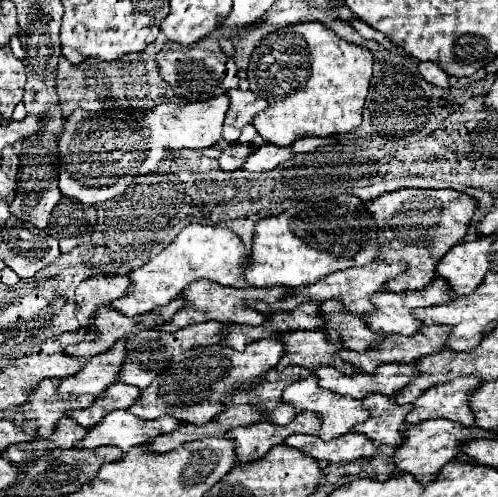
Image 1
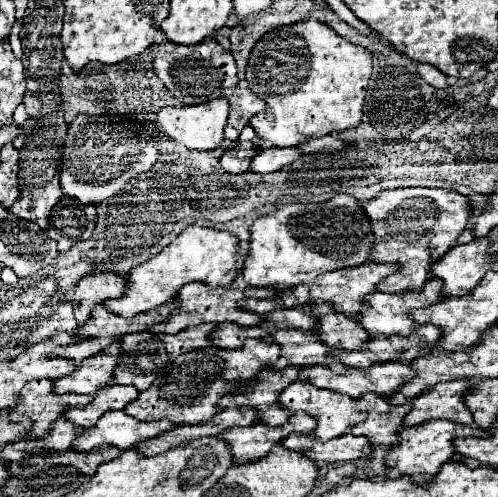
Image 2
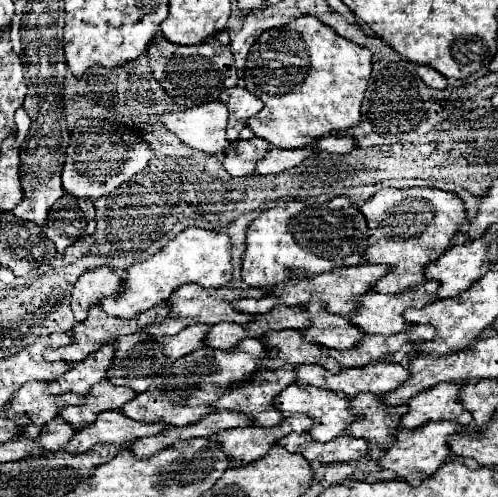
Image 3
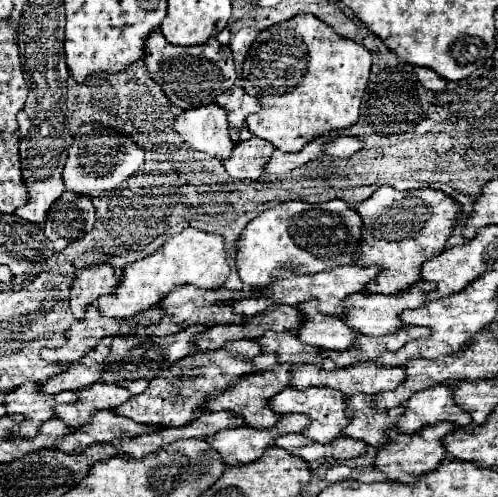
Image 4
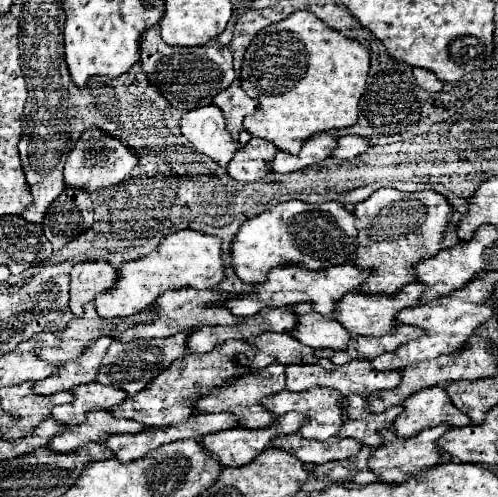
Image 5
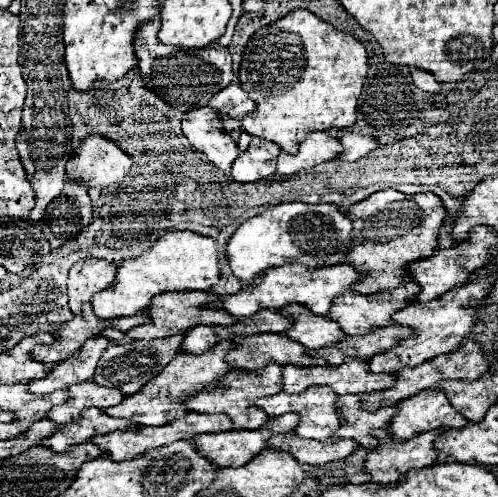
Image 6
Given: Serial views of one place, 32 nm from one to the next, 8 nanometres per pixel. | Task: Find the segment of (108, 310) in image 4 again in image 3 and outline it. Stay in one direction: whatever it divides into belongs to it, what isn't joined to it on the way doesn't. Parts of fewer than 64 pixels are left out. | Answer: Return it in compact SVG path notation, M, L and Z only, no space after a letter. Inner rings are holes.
M184 228L174 240L170 240L158 254L146 262L130 266L124 274L122 292L116 298L100 300L100 306L108 316L116 318L134 318L140 312L150 310L166 302L174 290L182 284L194 282L206 288L220 288L232 280L232 256L230 256L230 236L226 232L204 230L204 228Z

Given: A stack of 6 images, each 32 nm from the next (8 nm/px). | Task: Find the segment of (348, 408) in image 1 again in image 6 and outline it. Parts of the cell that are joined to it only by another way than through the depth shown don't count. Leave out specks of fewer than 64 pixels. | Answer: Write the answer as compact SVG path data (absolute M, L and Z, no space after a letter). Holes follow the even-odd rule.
M312 386L312 388L308 388L308 390L300 392L300 394L278 392L274 396L260 398L260 400L256 400L256 406L260 406L270 416L280 416L280 414L286 414L286 412L296 412L296 414L300 414L300 424L296 428L298 436L312 438L312 440L328 440L328 438L332 438L336 434L336 430L340 426L336 400L338 400L338 394L332 392L332 388L328 388L328 386Z

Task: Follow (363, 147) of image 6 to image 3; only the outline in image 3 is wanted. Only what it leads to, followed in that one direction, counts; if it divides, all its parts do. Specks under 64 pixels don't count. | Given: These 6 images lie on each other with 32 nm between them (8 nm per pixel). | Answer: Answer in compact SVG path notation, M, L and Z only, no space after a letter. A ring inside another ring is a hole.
M324 136L316 142L316 146L332 154L348 154L356 146L356 142L350 138L340 138L340 136Z

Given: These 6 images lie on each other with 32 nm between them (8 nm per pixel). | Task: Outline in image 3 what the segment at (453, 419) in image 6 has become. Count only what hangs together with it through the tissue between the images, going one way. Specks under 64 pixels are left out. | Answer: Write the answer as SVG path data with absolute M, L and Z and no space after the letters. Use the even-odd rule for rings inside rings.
M442 382L420 392L408 402L410 410L406 416L402 416L402 426L412 430L416 426L436 420L452 420L462 426L472 424L472 414L468 414L462 402L458 400L460 388L462 384Z

